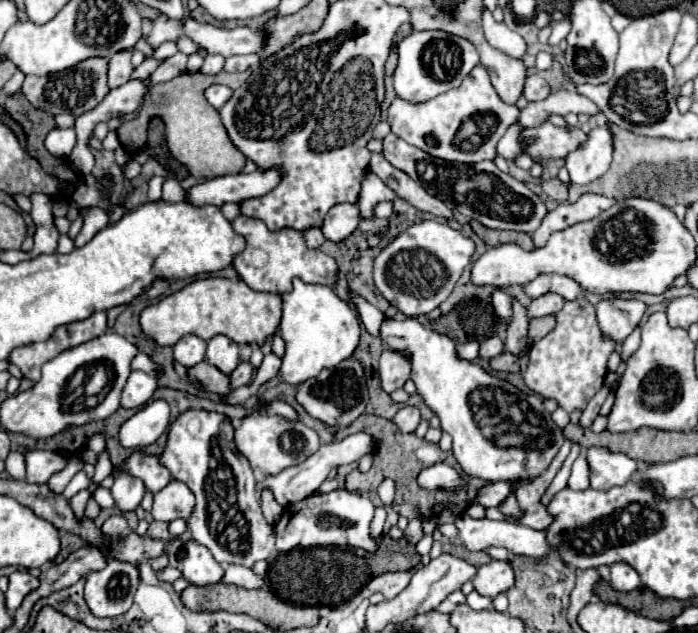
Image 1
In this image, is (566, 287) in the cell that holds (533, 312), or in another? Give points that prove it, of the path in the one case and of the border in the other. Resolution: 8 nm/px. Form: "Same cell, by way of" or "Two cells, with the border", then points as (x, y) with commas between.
Two cells, with the border (532, 299), (544, 296), (544, 294), (554, 293), (562, 296), (562, 298), (564, 298), (565, 301)

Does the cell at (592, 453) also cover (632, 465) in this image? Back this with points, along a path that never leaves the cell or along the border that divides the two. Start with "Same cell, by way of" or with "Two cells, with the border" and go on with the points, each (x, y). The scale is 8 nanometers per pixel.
Same cell, by way of (612, 461)

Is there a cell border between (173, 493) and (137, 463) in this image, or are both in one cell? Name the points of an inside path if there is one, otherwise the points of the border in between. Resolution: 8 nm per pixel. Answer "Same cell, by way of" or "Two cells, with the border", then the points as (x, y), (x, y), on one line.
Two cells, with the border (153, 493), (159, 492), (160, 490), (162, 490), (162, 488), (165, 488), (169, 483), (171, 483), (173, 479)

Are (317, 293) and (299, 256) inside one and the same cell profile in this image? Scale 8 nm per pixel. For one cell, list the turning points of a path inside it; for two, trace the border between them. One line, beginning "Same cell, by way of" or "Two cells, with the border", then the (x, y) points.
Two cells, with the border (281, 295), (291, 292), (291, 289), (293, 289), (293, 281), (295, 279), (300, 279), (305, 282), (311, 283), (327, 284), (328, 286), (334, 287)

